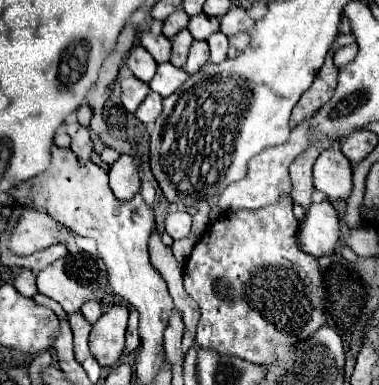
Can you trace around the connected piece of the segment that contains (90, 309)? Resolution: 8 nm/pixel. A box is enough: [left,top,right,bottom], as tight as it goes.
[81,302,101,324]

